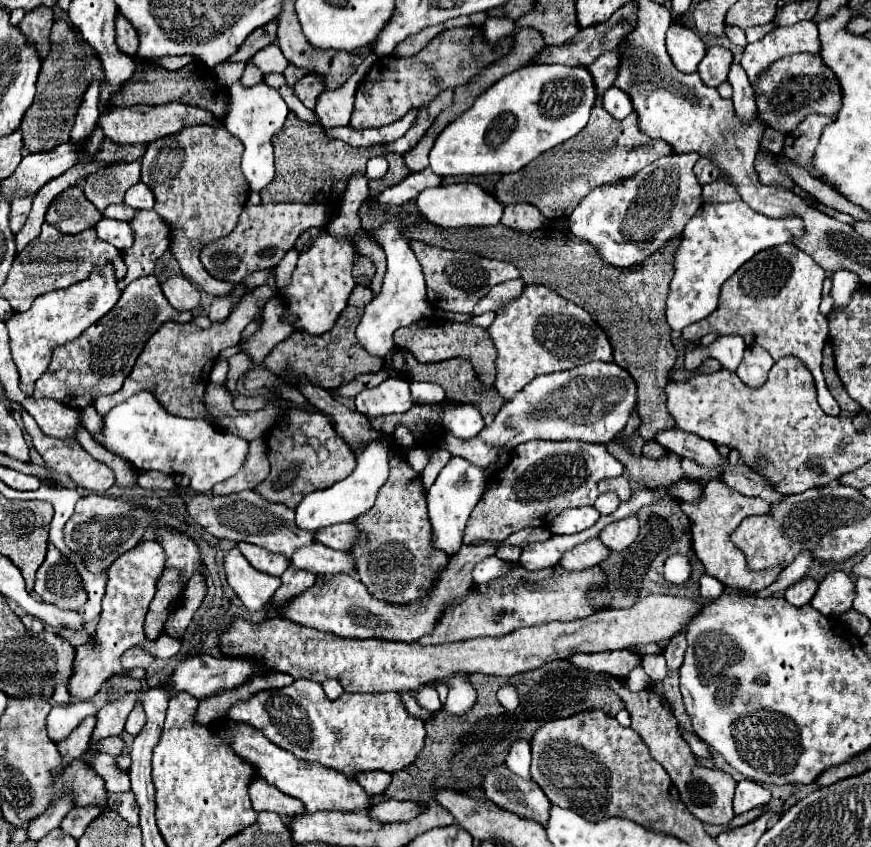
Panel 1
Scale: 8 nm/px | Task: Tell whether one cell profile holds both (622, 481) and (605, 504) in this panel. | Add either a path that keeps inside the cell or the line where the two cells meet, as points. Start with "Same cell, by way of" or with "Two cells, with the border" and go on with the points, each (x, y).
Two cells, with the border (601, 493), (611, 491), (615, 492), (620, 497), (621, 501)

